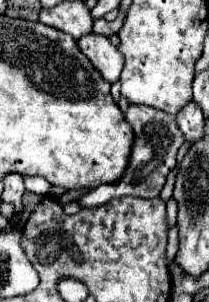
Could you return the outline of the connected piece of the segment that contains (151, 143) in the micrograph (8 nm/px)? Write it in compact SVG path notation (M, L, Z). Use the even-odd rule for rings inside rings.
M143 106L143 110L149 114L149 124L131 124L135 138L131 146L131 158L127 162L123 176L113 184L101 184L93 192L87 192L83 198L79 198L81 206L101 206L111 198L119 198L119 196L139 196L139 198L159 196L167 174L175 166L177 150L183 144L183 134L175 124L173 114L167 114L149 106Z

